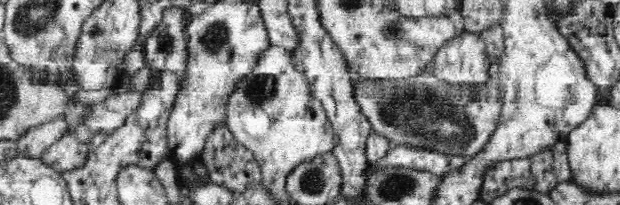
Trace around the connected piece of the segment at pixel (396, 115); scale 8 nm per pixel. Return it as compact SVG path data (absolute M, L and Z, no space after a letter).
M428 67L421 75L409 79L377 82L355 77L354 83L356 99L373 124L373 132L389 138L391 144L413 144L473 158L484 151L499 125L495 103L460 103L460 87L441 81Z

